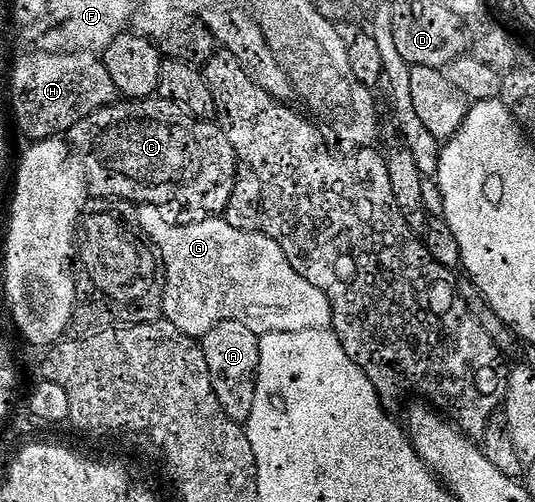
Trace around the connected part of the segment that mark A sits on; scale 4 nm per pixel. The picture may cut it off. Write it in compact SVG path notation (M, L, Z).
M218 322L200 339L204 360L208 364L210 383L220 408L232 421L242 424L250 415L254 399L254 379L258 373L259 335L239 322Z

